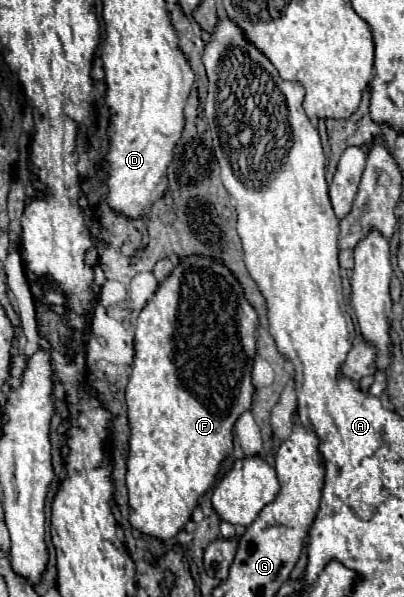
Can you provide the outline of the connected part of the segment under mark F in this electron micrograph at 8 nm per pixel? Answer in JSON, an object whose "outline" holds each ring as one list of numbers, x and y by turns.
{"outline":[[190,257,182,259,180,265,172,271,164,283,158,285,152,301,138,313,136,317,136,329,134,329,134,347,136,357,132,363,132,375,126,385,126,405,128,405,128,425,130,425,130,439,128,439,128,459,126,459,126,487,128,487,128,505,130,505,130,525,140,531,146,537,154,537,158,541,172,539,184,525,190,521,190,515,194,507,198,505,198,499,206,493,206,489,216,481,216,475,220,471,222,461,232,453,232,427,236,419,250,409,254,387,250,383,250,363,256,355,256,323,258,315,254,307,246,301,242,295,240,283,234,279,234,275,224,267,218,265,214,259,208,257]]}

